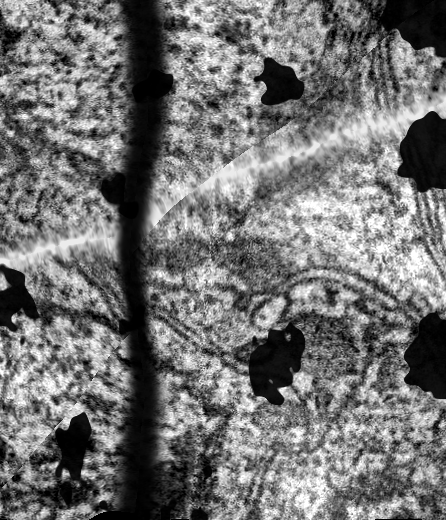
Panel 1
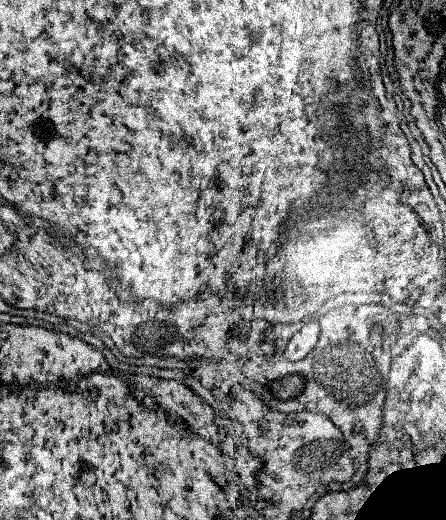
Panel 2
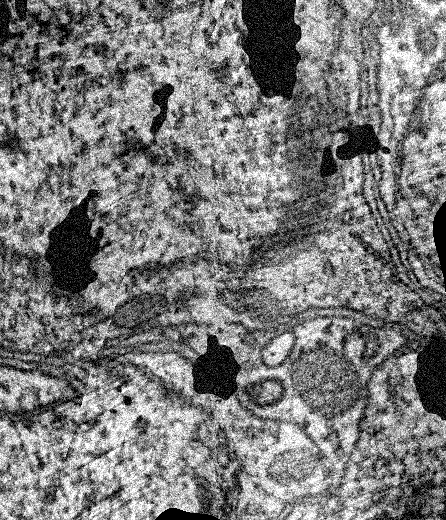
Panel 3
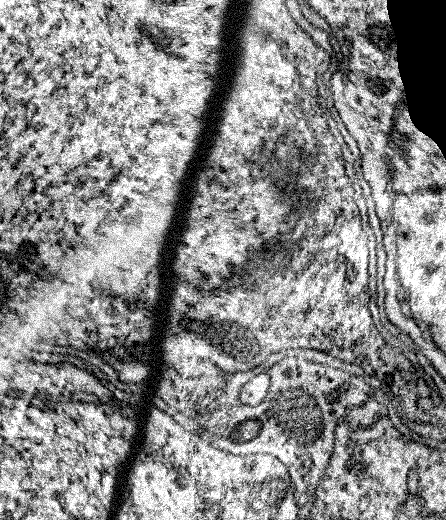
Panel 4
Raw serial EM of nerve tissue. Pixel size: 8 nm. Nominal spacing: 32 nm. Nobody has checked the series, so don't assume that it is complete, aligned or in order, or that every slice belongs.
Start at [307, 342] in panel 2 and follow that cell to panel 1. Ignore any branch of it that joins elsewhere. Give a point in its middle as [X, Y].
[269, 313]

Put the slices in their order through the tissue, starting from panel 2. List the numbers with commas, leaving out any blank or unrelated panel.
2, 3, 1, 4

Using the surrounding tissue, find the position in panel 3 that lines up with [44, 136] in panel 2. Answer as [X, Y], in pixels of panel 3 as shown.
[12, 153]

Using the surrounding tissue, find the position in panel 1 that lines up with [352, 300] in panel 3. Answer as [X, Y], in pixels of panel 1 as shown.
[366, 266]

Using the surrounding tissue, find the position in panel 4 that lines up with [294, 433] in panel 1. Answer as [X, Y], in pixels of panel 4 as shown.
[283, 508]

